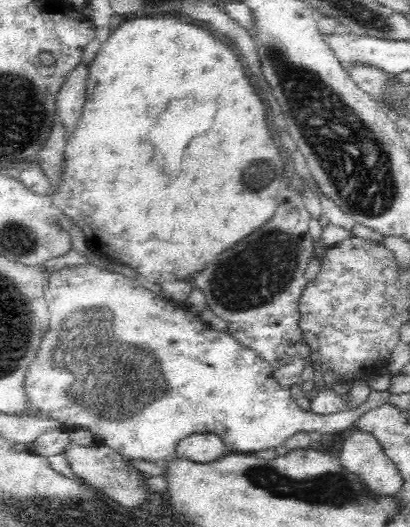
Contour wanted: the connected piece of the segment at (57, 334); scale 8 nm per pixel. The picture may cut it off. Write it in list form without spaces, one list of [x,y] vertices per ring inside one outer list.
[[[85,263],[78,266],[65,266],[53,272],[53,275],[47,279],[49,281],[45,283],[43,291],[45,291],[44,298],[47,302],[47,309],[49,309],[49,325],[47,325],[47,333],[41,337],[39,353],[34,356],[23,373],[25,402],[29,404],[29,408],[34,414],[57,421],[66,432],[74,429],[91,431],[101,444],[105,444],[126,461],[167,461],[174,456],[179,441],[188,435],[205,432],[215,433],[222,437],[231,453],[253,454],[262,449],[280,449],[286,445],[287,439],[299,432],[313,433],[313,431],[317,431],[317,433],[325,434],[345,430],[351,425],[353,426],[364,413],[382,406],[387,400],[386,393],[371,391],[367,401],[363,401],[361,405],[357,405],[355,409],[349,409],[349,411],[337,411],[337,413],[329,413],[329,415],[315,415],[313,412],[303,411],[292,400],[289,389],[284,389],[275,382],[272,367],[268,367],[268,364],[264,363],[251,349],[242,347],[226,333],[209,329],[199,316],[189,315],[185,308],[181,309],[181,306],[175,306],[172,301],[167,303],[167,299],[162,299],[155,293],[146,290],[141,286],[141,282],[129,273],[111,270],[111,268],[102,270]]]

